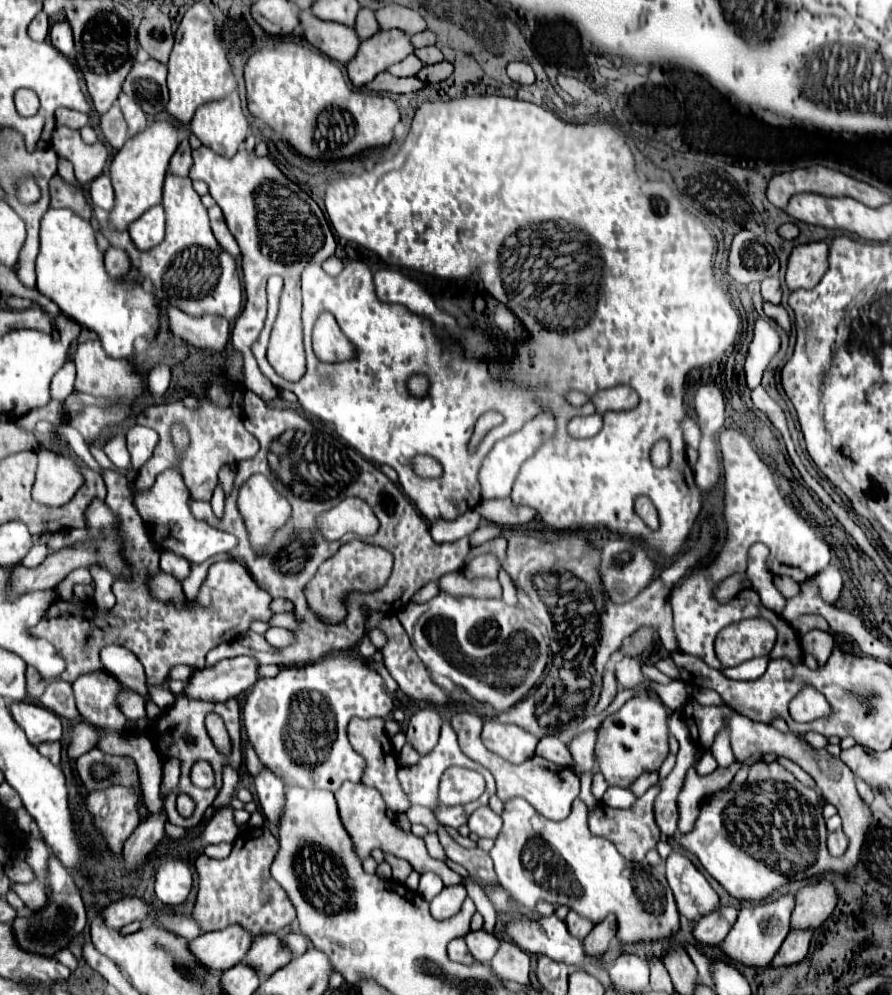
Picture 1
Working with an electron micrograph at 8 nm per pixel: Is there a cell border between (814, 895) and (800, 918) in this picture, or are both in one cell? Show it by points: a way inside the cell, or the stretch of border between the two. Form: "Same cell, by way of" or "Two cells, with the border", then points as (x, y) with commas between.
Same cell, by way of (812, 908)

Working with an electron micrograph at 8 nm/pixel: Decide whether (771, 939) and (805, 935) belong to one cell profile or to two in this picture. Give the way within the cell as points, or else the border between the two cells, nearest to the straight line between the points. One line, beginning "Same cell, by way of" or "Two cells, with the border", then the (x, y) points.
Two cells, with the border (770, 966), (771, 960), (779, 951), (779, 948), (781, 947), (783, 940), (785, 940), (787, 934), (789, 934), (790, 931)

